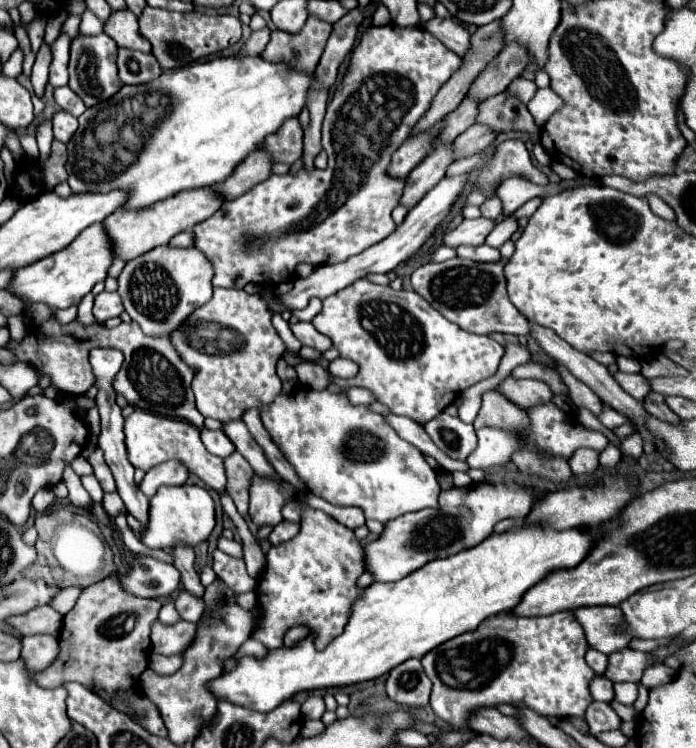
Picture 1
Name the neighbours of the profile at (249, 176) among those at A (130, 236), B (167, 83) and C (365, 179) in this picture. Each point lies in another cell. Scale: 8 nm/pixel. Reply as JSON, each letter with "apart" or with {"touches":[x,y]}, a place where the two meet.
{"A":{"touches":[219,192]},"B":{"touches":[236,166]},"C":{"touches":[250,188]}}

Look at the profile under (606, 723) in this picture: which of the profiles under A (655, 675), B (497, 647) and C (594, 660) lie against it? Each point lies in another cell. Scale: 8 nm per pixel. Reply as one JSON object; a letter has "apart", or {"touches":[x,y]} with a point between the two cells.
{"A":"apart","B":{"touches":[586,710]},"C":"apart"}

